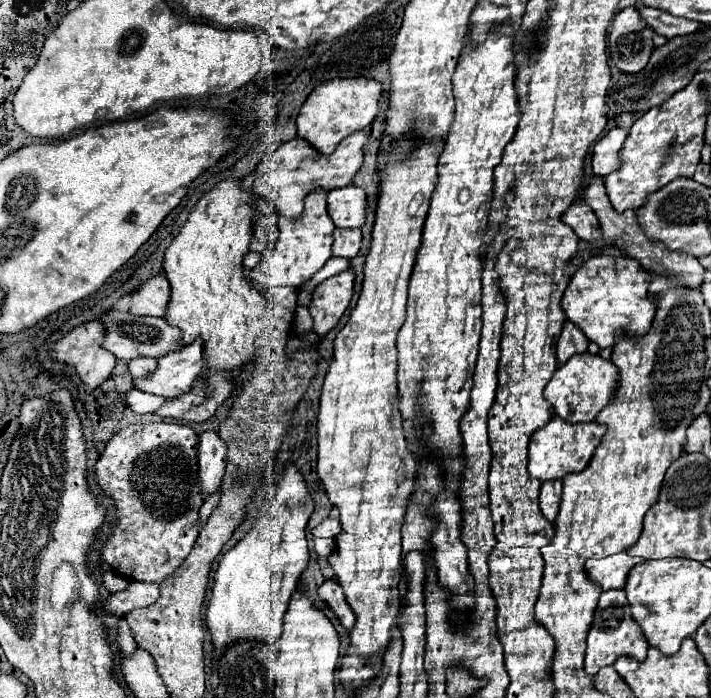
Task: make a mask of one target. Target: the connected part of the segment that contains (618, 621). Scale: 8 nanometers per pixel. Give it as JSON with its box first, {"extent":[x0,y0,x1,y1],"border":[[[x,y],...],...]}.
{"extent":[585,589,649,675],"border":[[[609,589],[603,591],[599,597],[599,605],[595,609],[595,619],[589,629],[587,637],[587,655],[585,655],[585,669],[589,675],[597,675],[603,665],[615,663],[619,655],[629,655],[635,659],[643,659],[647,655],[649,643],[641,635],[641,627],[635,623],[629,611],[629,601],[623,589]]]}

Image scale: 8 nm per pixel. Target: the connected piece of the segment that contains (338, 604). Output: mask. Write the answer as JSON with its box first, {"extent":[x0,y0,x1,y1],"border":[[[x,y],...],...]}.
{"extent":[319,579,355,631],"border":[[[327,579],[321,587],[319,587],[319,597],[333,609],[333,613],[339,617],[341,625],[351,631],[353,625],[355,625],[355,615],[353,615],[353,609],[349,607],[343,591],[341,591],[341,585],[337,583],[337,579]]]}

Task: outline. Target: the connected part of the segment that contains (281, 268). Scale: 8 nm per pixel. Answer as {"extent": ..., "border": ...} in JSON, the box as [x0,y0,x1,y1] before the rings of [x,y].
{"extent":[251,189,335,287],"border":[[[315,189],[305,197],[305,209],[299,217],[287,219],[279,215],[279,237],[275,241],[273,251],[263,251],[259,265],[251,271],[251,279],[265,287],[277,285],[293,285],[301,287],[307,279],[311,279],[331,257],[331,243],[335,225],[329,223],[327,213],[327,189]]]}

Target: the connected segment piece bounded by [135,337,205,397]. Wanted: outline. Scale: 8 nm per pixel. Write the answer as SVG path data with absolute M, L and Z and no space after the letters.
M197 337L181 351L161 357L155 375L135 381L135 387L163 397L177 397L191 391L193 383L203 373L203 345L203 339Z

